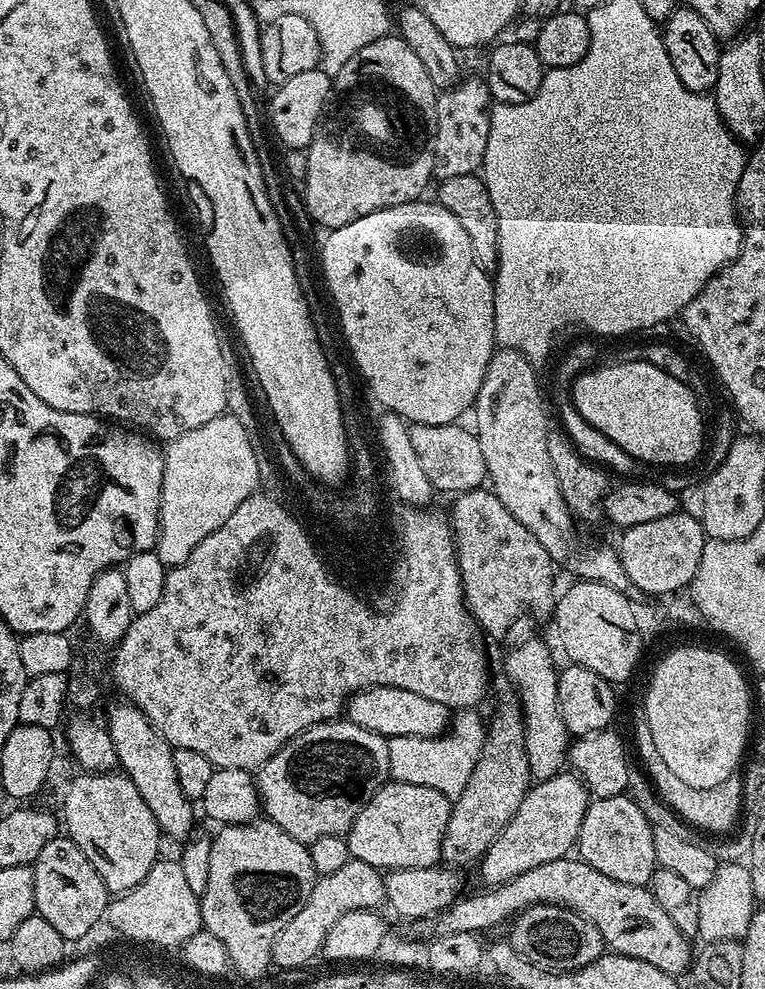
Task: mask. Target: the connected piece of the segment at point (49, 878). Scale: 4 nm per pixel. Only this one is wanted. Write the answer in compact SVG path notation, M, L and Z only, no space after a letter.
M57 835L56 839L46 842L42 854L38 854L32 868L34 874L34 898L36 899L36 912L66 942L75 942L99 920L105 919L110 903L110 893L102 882L98 870L90 866L90 858L78 850L74 841L67 835Z

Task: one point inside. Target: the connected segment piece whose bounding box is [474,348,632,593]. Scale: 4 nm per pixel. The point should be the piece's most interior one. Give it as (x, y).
(511, 426)

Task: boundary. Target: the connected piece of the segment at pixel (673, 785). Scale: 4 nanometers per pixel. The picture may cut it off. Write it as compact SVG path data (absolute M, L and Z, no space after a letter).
M642 714L637 715L636 720L636 748L640 751L641 762L644 763L643 771L652 781L661 801L675 812L683 823L685 820L686 823L693 824L704 832L724 832L720 834L731 833L737 827L744 806L744 786L739 775L726 778L726 782L718 782L718 786L709 788L686 786L686 782L682 782L682 778L676 777L668 769L666 762L662 762L658 749L654 746L654 734L650 734L648 719Z

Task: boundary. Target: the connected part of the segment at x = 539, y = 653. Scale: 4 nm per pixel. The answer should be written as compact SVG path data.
M524 638L504 660L508 676L520 687L518 702L524 709L524 733L526 734L526 758L530 762L533 781L539 782L555 776L565 767L570 747L570 734L558 707L558 664L552 661L552 652L537 638Z

